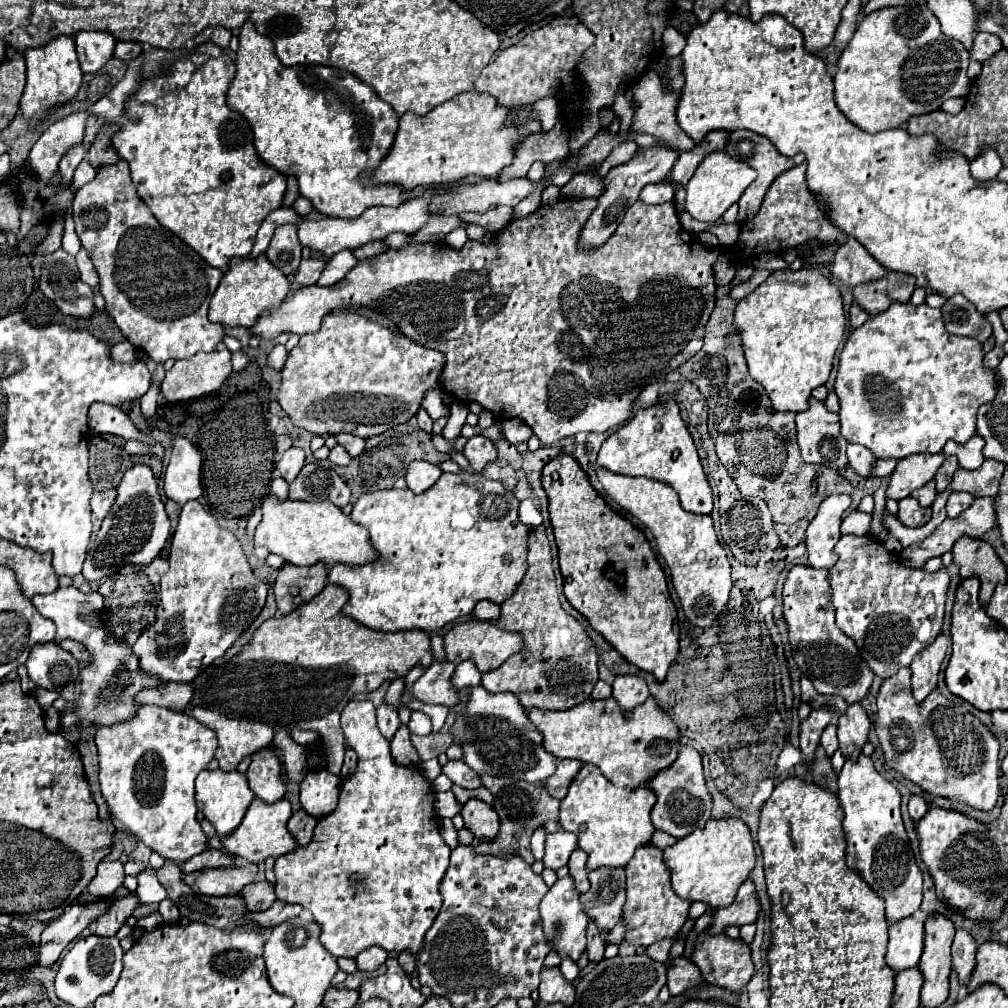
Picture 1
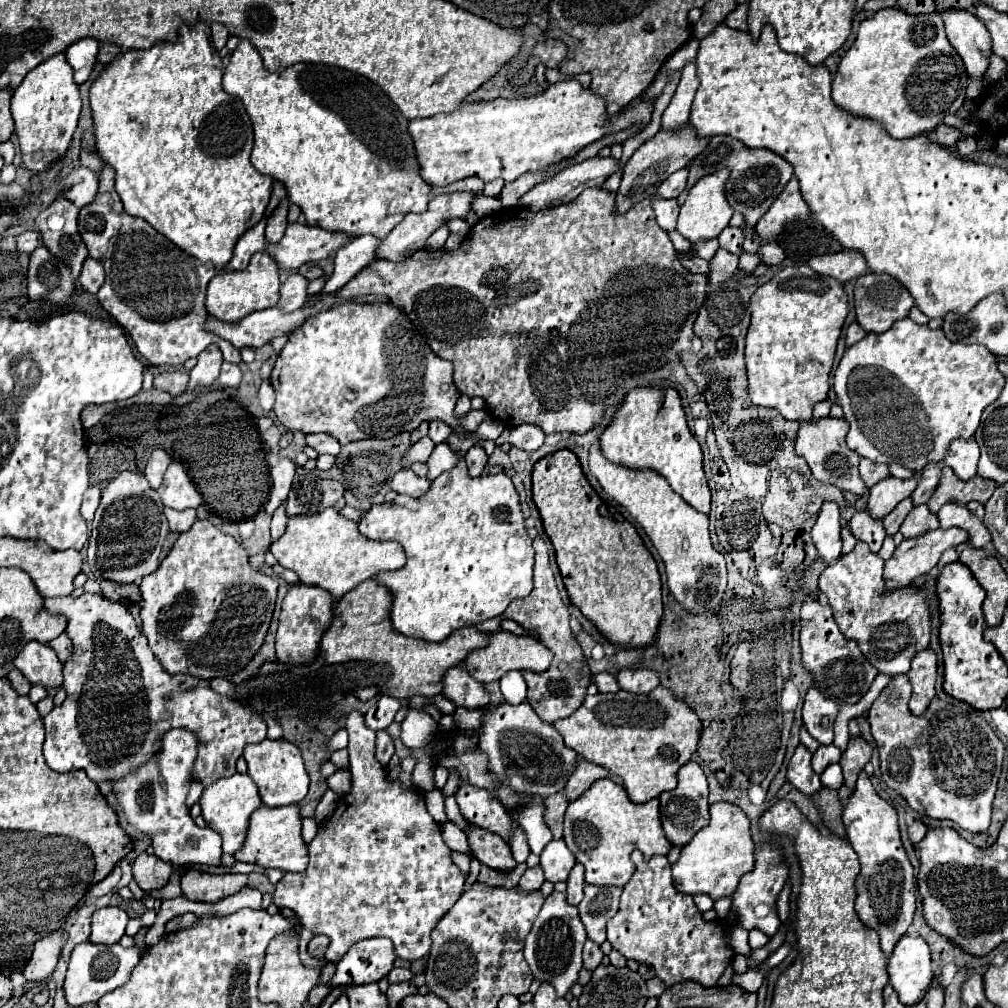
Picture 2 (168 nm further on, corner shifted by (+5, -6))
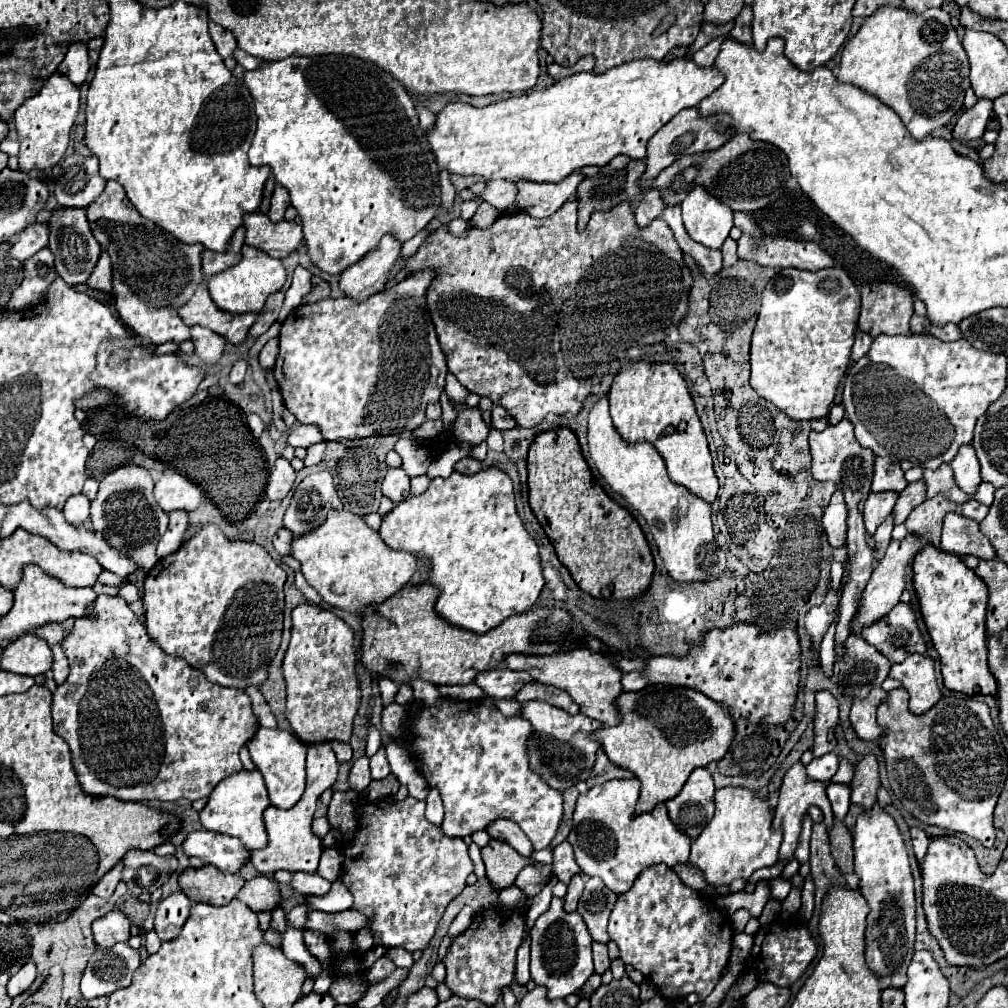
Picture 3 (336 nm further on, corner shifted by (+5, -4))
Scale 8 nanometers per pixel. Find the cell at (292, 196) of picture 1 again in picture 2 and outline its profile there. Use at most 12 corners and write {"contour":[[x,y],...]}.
{"contour":[[274,182],[272,198],[266,216],[286,200],[286,188],[282,182]]}

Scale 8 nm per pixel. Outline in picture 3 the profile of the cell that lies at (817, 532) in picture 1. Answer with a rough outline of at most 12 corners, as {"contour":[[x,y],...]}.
{"contour":[[836,490],[822,516],[832,548],[846,544],[848,506]]}

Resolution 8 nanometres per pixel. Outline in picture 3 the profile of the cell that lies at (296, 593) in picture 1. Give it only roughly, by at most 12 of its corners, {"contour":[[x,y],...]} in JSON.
{"contour":[[292,610],[286,718],[304,744],[350,740],[354,632]]}

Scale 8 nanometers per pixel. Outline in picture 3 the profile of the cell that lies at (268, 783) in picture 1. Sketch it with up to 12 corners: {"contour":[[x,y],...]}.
{"contour":[[260,728],[248,742],[272,806],[292,808],[306,786],[308,746]]}

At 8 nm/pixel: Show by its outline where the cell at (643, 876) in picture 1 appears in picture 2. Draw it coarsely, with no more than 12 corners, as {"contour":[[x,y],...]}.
{"contour":[[644,860],[608,922],[612,948],[666,986],[716,986],[732,960],[722,924]]}

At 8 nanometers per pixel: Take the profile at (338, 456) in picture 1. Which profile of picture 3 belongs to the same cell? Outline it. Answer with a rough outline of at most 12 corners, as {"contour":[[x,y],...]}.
{"contour":[[326,442],[306,448],[306,466],[314,466],[322,460]]}

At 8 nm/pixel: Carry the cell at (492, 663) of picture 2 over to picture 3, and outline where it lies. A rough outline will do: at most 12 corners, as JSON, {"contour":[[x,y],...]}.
{"contour":[[582,648],[506,666],[566,690],[582,714],[620,724],[624,672]]}

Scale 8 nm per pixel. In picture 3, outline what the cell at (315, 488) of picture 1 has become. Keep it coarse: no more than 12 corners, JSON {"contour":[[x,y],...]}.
{"contour":[[330,472],[302,480],[284,528],[302,536],[342,502]]}

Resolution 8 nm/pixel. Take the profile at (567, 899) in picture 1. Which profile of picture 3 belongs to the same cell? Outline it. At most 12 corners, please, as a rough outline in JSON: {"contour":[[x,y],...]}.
{"contour":[[552,898],[536,920],[530,976],[566,998],[594,974],[578,912]]}

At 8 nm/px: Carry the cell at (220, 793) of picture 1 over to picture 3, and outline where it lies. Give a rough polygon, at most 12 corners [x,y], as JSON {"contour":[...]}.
{"contour":[[242,770],[214,788],[206,830],[266,848],[262,774]]}

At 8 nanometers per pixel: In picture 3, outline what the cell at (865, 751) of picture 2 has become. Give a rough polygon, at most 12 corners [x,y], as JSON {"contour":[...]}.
{"contour":[[872,754],[864,756],[852,778],[852,802],[872,808],[880,774]]}

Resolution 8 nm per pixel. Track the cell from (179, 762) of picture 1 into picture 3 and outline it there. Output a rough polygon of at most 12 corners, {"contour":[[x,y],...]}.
{"contour":[[210,830],[182,844],[218,870],[240,872],[252,856],[238,838]]}

